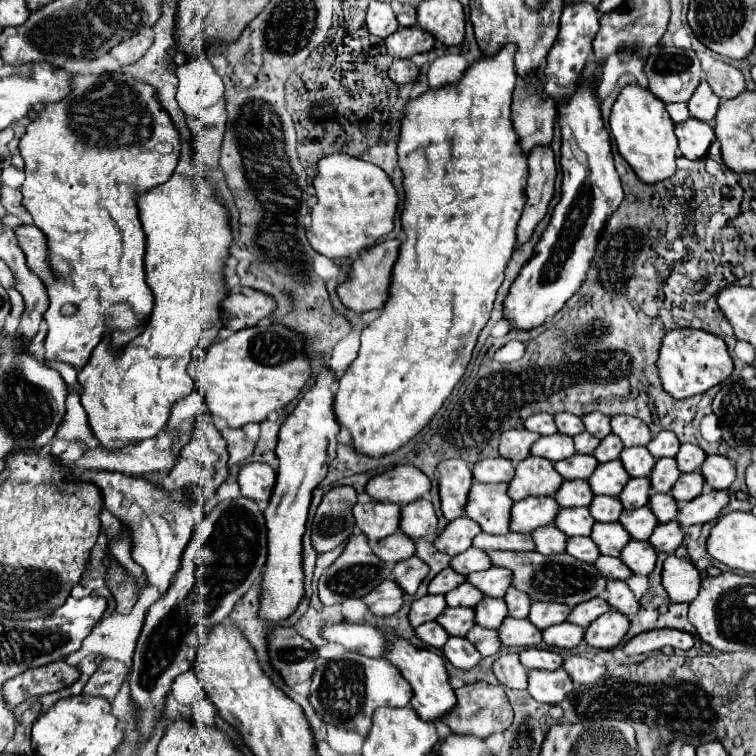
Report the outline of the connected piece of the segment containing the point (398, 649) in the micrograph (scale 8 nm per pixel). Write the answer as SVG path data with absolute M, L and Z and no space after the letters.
M385 630L387 634L387 640L391 640L391 648L387 652L387 660L391 660L403 674L403 678L411 684L413 688L413 700L411 700L411 706L413 710L419 714L421 720L427 720L427 722L437 722L441 720L445 714L449 714L453 710L453 706L457 704L457 698L455 698L455 692L449 684L449 676L447 676L447 670L445 670L445 662L441 656L437 656L435 652L431 650L421 650L421 648L415 648L413 644L409 644L407 640L395 636L391 630Z

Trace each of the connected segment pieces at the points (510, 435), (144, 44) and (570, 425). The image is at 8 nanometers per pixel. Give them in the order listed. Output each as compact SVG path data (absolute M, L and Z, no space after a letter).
M525 428L507 430L501 434L501 440L499 440L499 456L517 464L529 456L529 448L537 438L539 434L527 432Z
M139 34L139 36L131 36L129 40L125 40L123 44L115 46L109 54L113 58L117 58L123 66L125 64L135 64L145 52L147 48L153 44L153 38L147 38L145 34Z
M561 412L561 414L555 414L555 424L557 424L557 432L561 434L567 434L567 436L577 436L579 432L583 432L583 420L575 414L569 414L569 412Z

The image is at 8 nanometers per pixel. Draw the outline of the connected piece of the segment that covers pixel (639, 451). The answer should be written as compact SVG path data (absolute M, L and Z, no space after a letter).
M635 446L635 448L623 448L621 450L621 462L623 468L627 470L629 476L651 476L651 468L655 464L655 458L647 452L645 446Z

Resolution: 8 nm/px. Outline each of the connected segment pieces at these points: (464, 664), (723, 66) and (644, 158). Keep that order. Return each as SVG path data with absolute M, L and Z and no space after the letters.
M449 636L447 644L443 646L443 654L455 668L461 668L461 670L469 670L469 668L477 666L481 660L479 652L467 638Z
M715 60L713 66L705 72L705 76L707 76L707 82L711 84L711 88L715 90L715 94L721 96L721 100L735 98L737 94L741 94L745 90L743 74L723 60Z
M627 84L613 104L609 126L617 140L619 154L629 162L629 166L643 182L653 184L675 174L675 160L677 160L677 138L673 134L675 124L665 112L665 104L659 98L655 98L649 92L649 88L643 88L639 84Z

